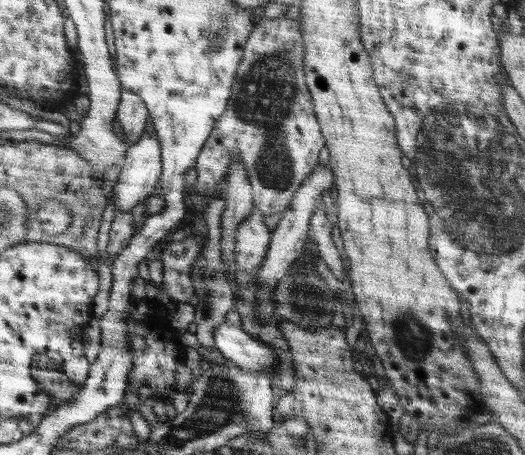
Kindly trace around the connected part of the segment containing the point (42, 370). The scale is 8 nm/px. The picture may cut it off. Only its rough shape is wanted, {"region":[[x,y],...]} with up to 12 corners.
{"region":[[38,354],[32,367],[35,379],[52,395],[45,416],[74,398],[75,385],[47,354]]}

